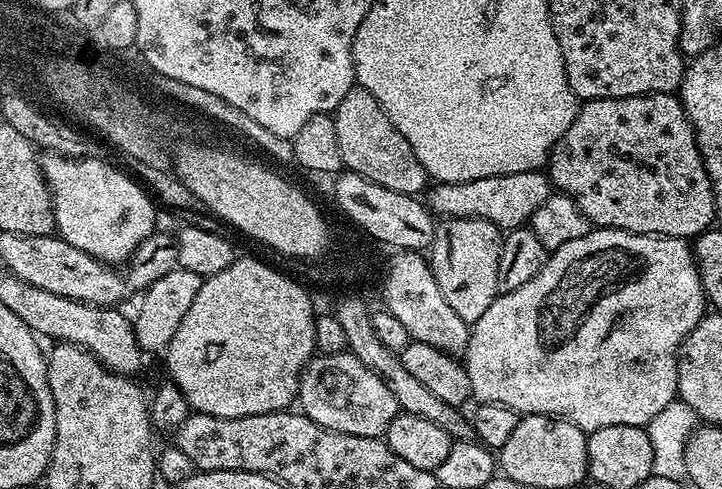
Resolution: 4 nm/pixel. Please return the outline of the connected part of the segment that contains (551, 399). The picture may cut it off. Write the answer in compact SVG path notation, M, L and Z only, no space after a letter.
M593 227L582 238L574 238L574 242L566 242L566 246L558 246L547 253L544 265L530 278L530 282L522 282L518 290L500 292L494 302L490 302L490 310L482 314L476 323L471 325L468 334L468 348L462 354L464 369L468 371L472 396L479 403L498 402L502 406L510 406L516 412L530 416L555 416L569 420L585 434L594 430L602 430L602 426L647 426L659 414L666 410L672 401L677 399L676 361L680 345L698 326L698 322L706 314L706 301L700 275L696 269L696 257L692 255L692 244L678 236L647 236L634 234L617 228Z

